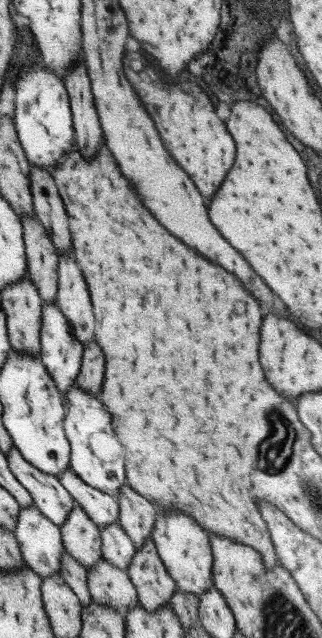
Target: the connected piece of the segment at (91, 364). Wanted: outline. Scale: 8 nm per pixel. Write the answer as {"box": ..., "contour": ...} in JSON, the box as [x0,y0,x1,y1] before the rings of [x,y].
{"box":[75,342,105,396],"contour":[[[89,342],[84,348],[82,365],[75,381],[79,387],[95,396],[101,392],[103,386],[103,372],[105,372],[103,358],[105,358],[103,350],[97,346],[97,342]]]}

